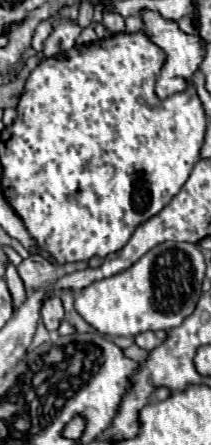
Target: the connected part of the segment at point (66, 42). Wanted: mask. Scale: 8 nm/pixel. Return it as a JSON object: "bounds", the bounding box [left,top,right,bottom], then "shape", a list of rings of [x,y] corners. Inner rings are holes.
{"bounds":[43,21,81,57],"shape":[[[69,21],[59,23],[51,31],[51,35],[47,37],[47,41],[45,41],[45,49],[43,49],[45,57],[53,57],[53,55],[57,55],[61,51],[69,51],[75,45],[79,33],[81,33],[81,27],[79,25],[73,25]]]}

